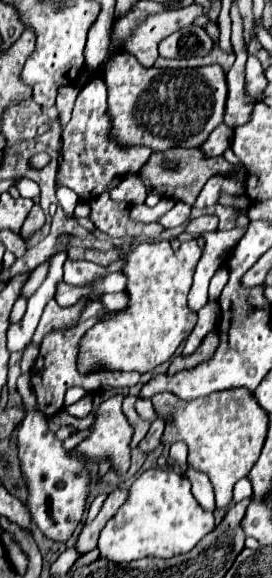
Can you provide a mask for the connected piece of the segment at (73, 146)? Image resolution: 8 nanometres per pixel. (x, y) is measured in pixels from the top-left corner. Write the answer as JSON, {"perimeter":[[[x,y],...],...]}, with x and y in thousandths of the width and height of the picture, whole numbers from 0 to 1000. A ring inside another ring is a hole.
{"perimeter":[[[360,128],[346,131],[287,163],[265,204],[235,218],[228,228],[228,284],[206,304],[206,325],[243,322],[272,329],[294,349],[331,349],[346,339],[390,329],[390,318],[434,304],[507,301],[515,287],[551,273],[559,256],[544,253],[456,253],[412,235],[412,211],[397,201],[397,176],[390,176],[390,145],[382,135]]]}

